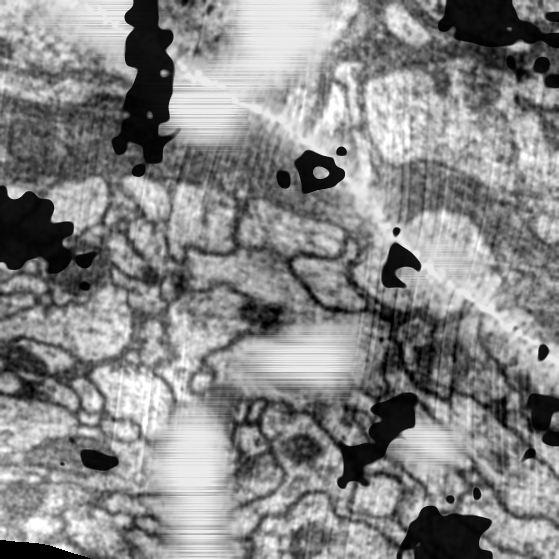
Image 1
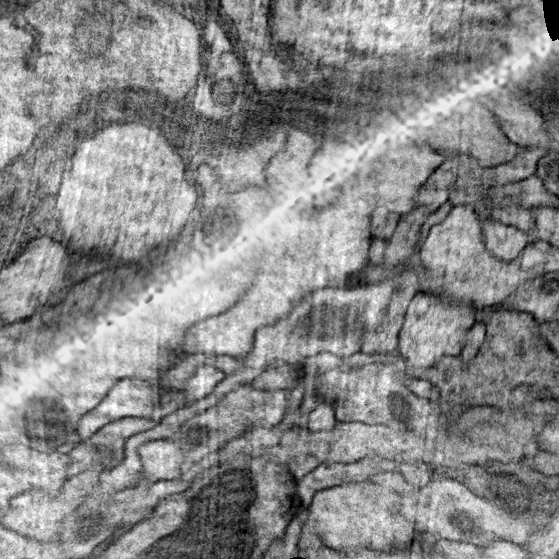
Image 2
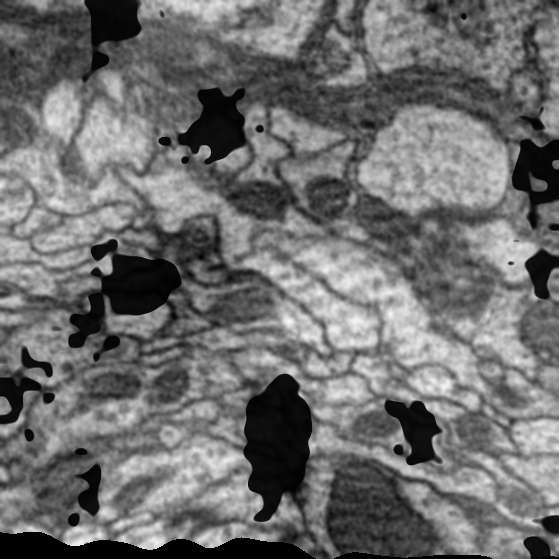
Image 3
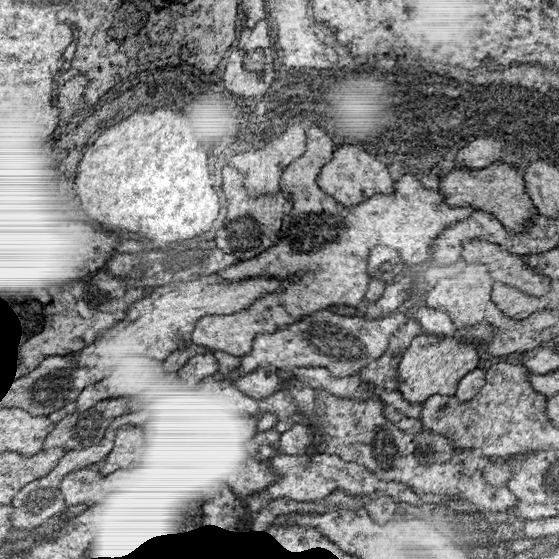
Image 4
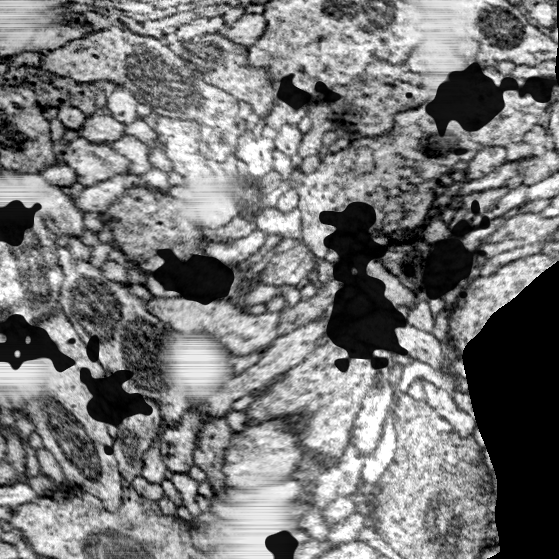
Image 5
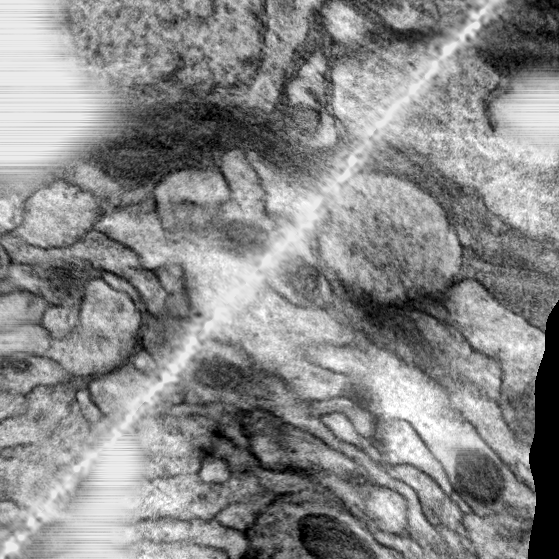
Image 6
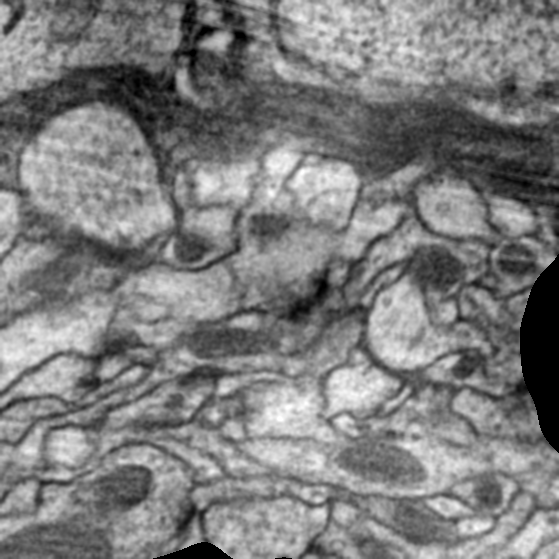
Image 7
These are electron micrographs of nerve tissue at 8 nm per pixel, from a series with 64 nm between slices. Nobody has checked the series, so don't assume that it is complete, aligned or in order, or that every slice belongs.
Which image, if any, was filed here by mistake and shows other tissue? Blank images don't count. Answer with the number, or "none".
5

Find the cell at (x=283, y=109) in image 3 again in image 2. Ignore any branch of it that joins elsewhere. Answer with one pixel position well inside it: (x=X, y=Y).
(x=240, y=168)

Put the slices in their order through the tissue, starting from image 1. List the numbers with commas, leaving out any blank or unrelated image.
1, 7, 6, 2, 4, 3

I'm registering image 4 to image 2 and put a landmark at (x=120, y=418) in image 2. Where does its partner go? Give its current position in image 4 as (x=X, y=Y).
(x=118, y=394)

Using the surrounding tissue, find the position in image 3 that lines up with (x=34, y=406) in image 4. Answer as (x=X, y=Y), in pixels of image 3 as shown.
(x=526, y=415)

